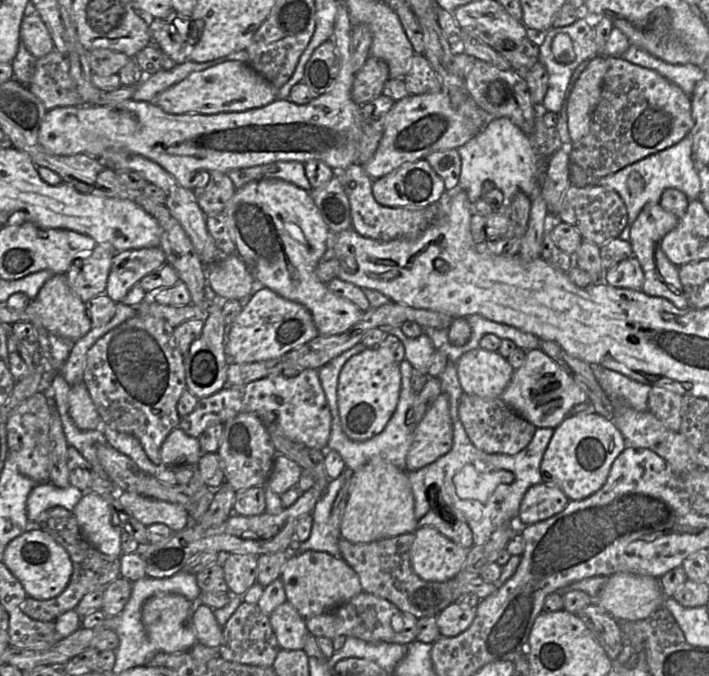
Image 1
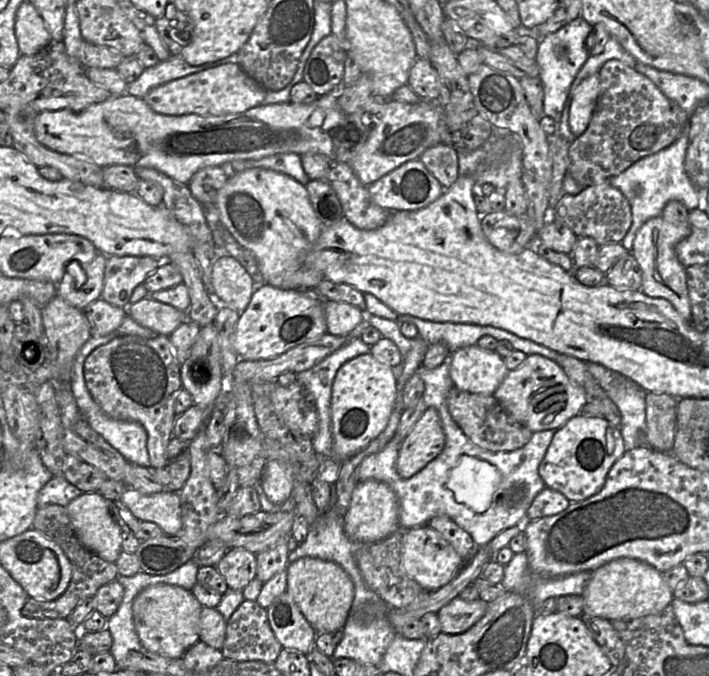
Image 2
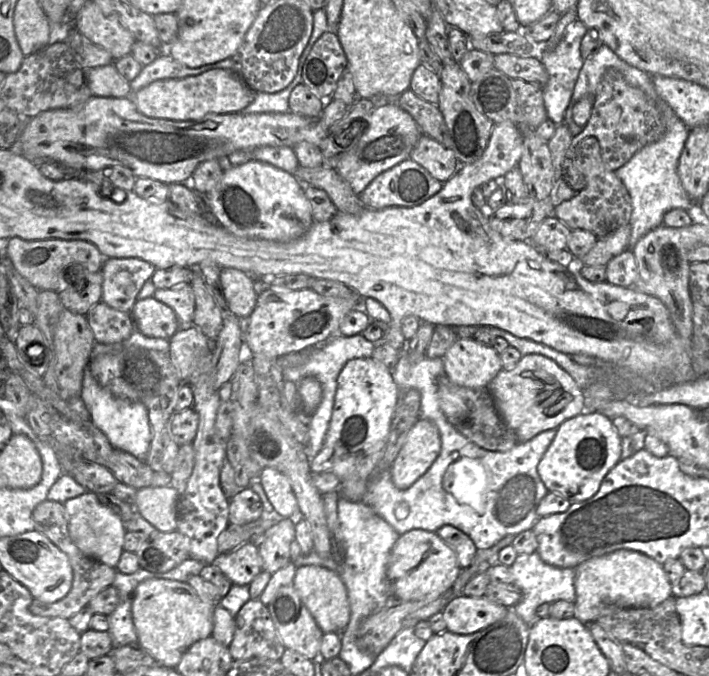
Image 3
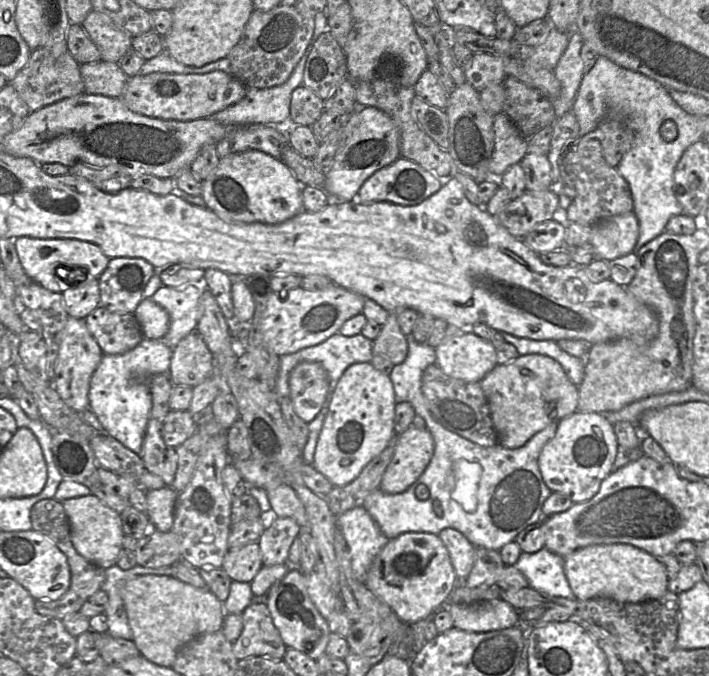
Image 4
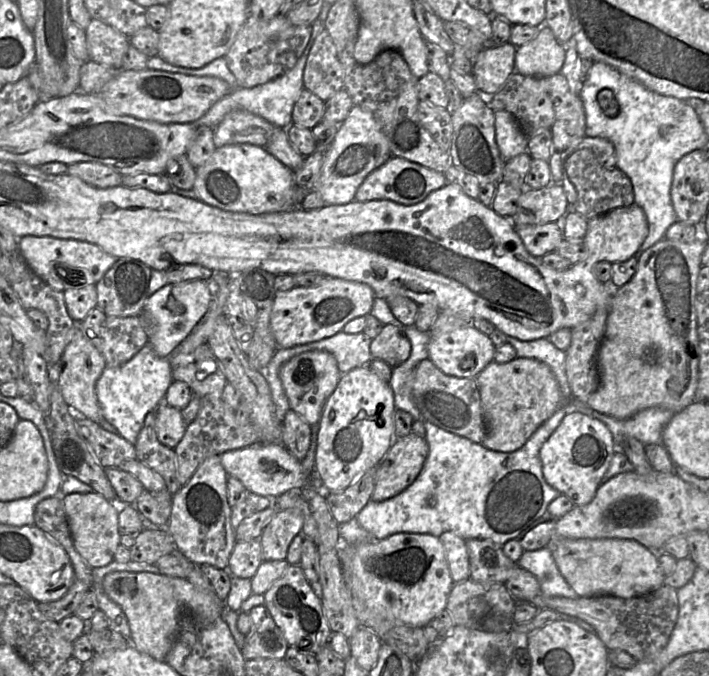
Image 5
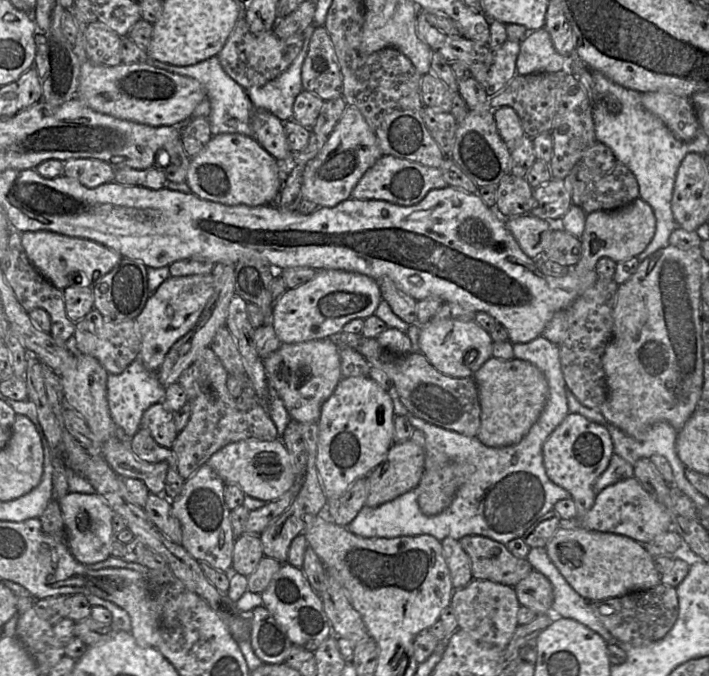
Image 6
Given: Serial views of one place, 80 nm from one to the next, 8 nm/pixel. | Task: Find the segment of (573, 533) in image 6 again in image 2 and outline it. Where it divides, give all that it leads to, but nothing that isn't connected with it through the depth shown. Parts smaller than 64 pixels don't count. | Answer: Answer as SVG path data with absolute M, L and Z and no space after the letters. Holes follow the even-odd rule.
M625 557L592 571L581 595L584 614L614 621L636 619L663 610L674 597L672 591L656 568L644 561Z

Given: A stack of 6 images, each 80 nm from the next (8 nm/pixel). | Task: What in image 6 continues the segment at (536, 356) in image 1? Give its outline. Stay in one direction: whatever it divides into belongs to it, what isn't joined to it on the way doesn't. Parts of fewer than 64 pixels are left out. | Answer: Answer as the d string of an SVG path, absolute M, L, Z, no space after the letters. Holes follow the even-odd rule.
M490 357L472 377L478 387L481 407L478 440L488 447L520 442L540 416L548 399L548 383L542 371L525 360Z

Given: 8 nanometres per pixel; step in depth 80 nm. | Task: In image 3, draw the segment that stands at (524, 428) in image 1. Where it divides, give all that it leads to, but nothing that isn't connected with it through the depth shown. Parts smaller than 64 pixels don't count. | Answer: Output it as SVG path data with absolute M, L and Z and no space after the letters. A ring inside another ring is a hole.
M443 374L437 378L437 391L440 409L447 421L479 447L490 451L508 451L519 443L516 434L502 420L487 388L463 387Z

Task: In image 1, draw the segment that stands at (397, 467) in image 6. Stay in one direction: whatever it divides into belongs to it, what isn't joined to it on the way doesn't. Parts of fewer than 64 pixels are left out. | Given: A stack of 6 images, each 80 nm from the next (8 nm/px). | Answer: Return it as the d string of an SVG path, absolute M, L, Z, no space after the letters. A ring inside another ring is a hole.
M441 392L415 426L406 456L406 470L416 471L448 453L453 446L453 423L448 396Z

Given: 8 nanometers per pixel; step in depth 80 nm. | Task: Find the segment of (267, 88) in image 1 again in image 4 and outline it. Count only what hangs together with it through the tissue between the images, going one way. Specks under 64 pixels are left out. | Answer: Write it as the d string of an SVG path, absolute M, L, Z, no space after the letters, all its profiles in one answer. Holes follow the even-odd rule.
M216 70L206 74L171 74L155 72L128 78L121 96L135 113L163 120L192 121L209 118L241 101L247 88L232 74Z

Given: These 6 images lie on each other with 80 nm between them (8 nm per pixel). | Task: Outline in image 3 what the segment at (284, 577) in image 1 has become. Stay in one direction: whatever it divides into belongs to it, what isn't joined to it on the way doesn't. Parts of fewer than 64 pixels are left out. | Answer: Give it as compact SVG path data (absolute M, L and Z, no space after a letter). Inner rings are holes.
M303 565L297 567L292 584L324 634L344 630L350 620L350 604L347 588L336 571L322 566Z

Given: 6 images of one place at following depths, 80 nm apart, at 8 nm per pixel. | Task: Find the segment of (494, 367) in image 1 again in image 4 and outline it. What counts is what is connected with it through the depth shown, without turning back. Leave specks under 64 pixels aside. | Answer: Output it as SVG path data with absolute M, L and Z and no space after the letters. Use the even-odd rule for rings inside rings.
M472 328L434 349L438 367L446 375L467 382L480 382L498 364L492 342L475 335Z

